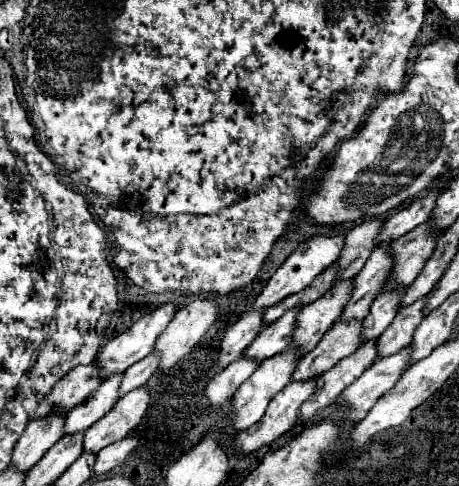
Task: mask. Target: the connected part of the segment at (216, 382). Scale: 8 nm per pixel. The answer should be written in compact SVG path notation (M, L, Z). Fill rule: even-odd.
M242 354L238 360L234 360L232 364L228 364L220 374L216 374L216 378L212 378L204 390L204 396L210 400L212 406L220 408L224 404L230 402L230 398L234 396L234 392L238 390L238 386L260 366L260 362L256 362L254 358L248 358L246 354Z

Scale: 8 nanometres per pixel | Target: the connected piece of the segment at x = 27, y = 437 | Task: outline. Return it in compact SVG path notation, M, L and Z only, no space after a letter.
M52 412L44 418L34 418L20 440L14 446L12 464L18 470L30 470L64 434L64 416L66 412Z

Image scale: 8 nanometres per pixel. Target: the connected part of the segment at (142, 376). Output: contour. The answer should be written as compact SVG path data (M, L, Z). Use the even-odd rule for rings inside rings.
M148 354L146 358L142 358L134 366L130 366L124 372L124 380L122 380L122 386L120 386L120 396L124 396L126 392L130 392L130 390L134 390L142 384L146 384L150 380L150 376L158 370L158 364L160 364L160 358L156 358L156 354Z

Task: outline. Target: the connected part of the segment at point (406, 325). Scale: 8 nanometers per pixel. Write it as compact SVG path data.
M428 296L400 310L400 314L388 326L388 330L384 330L384 334L378 338L378 358L396 354L398 350L402 350L412 342L412 334L416 332L420 322L426 318L424 302L428 302Z

